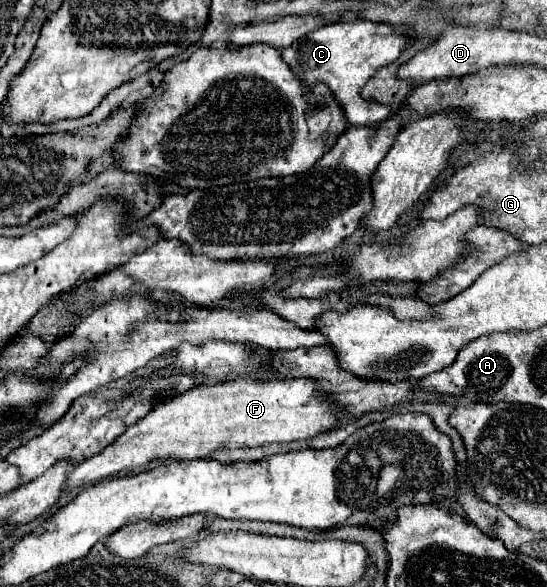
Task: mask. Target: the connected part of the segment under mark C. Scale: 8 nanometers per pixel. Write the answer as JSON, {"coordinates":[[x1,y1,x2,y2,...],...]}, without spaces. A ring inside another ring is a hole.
{"coordinates":[[354,18,346,22,344,20,330,22,302,36,290,48,282,50,282,58,286,64,290,64,290,68,298,74,298,78,304,84,314,86,316,82,324,82,338,98,348,122,352,126,358,126,358,124,374,124,390,116,388,106,362,100,360,90,368,82,368,78,374,76,378,68,392,64,406,46,410,46,410,38,402,32,396,34,394,28,390,28,390,24]]}

